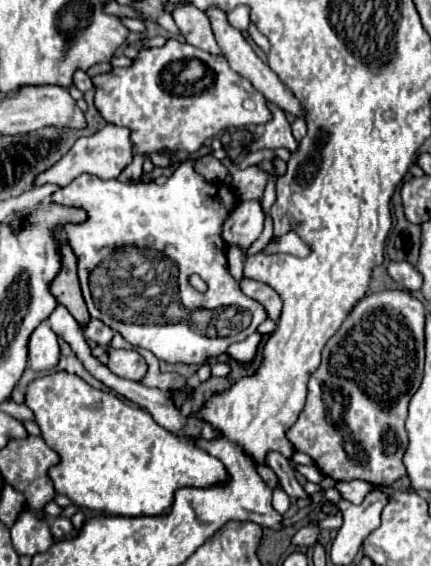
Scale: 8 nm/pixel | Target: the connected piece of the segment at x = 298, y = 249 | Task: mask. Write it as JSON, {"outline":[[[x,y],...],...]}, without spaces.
{"outline":[[[287,232],[275,244],[267,244],[267,248],[263,252],[267,252],[267,254],[271,254],[271,252],[285,252],[285,254],[291,254],[291,256],[307,256],[309,248],[295,232]]]}

